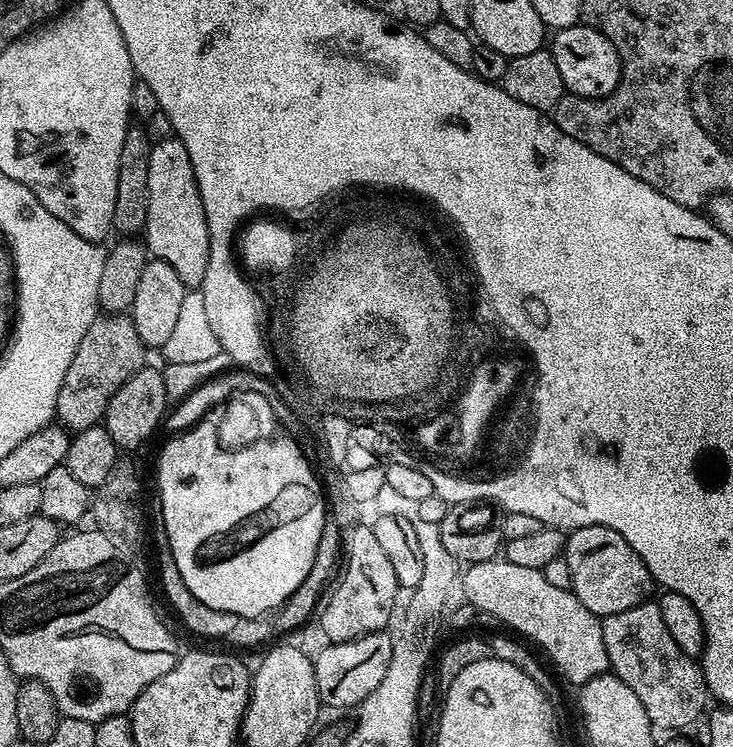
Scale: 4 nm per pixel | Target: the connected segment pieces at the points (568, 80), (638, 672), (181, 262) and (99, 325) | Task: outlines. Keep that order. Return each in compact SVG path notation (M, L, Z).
M582 23L559 29L553 36L556 37L553 40L551 37L550 51L558 66L558 74L562 74L564 87L571 95L572 92L576 95L573 97L581 101L600 100L615 90L620 81L620 59L610 38Z
M645 602L603 617L602 642L606 646L609 669L638 694L653 729L684 728L705 715L710 693L704 681L704 669L693 657L678 650L678 642L670 638L670 630L662 622L659 603Z
M175 138L158 140L150 150L150 210L146 225L146 247L155 259L174 266L174 274L182 278L185 289L199 289L206 278L206 262L210 250L210 234L206 226L206 210L190 166L186 146Z
M100 314L95 322L82 334L82 342L78 342L78 350L70 362L70 370L66 370L66 378L62 378L62 386L58 390L56 399L56 416L59 423L69 433L77 434L99 425L108 409L110 398L125 384L139 368L145 367L144 352L146 345L142 338L138 338L138 330L134 326L131 315L128 314Z

